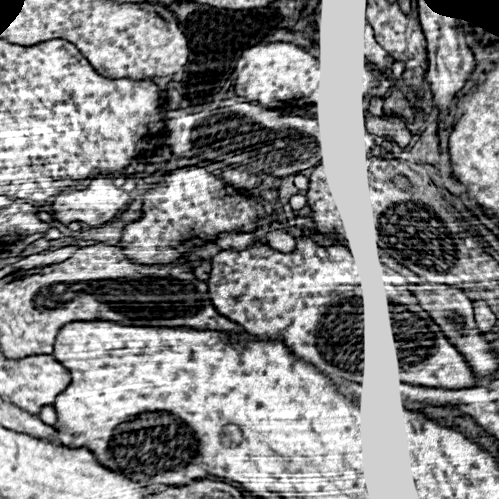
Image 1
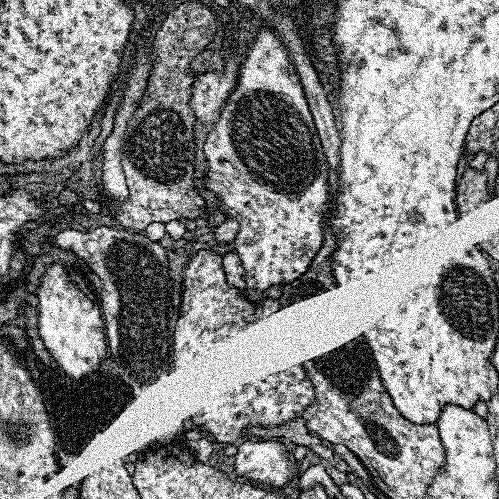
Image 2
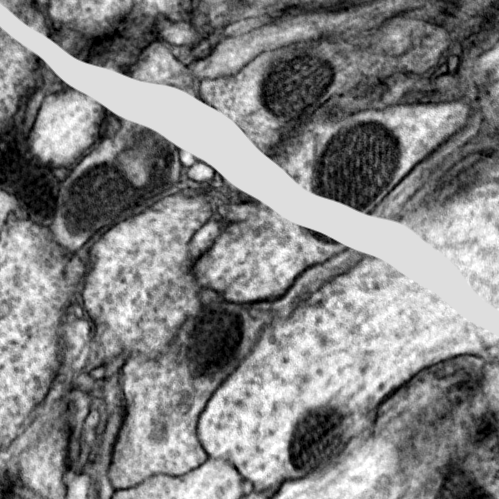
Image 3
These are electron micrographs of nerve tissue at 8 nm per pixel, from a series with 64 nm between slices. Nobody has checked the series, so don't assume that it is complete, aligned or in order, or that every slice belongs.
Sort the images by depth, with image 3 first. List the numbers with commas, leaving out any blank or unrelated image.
3, 2, 1

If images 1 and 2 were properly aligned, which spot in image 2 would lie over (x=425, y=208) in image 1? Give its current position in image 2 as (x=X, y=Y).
(x=124, y=147)

